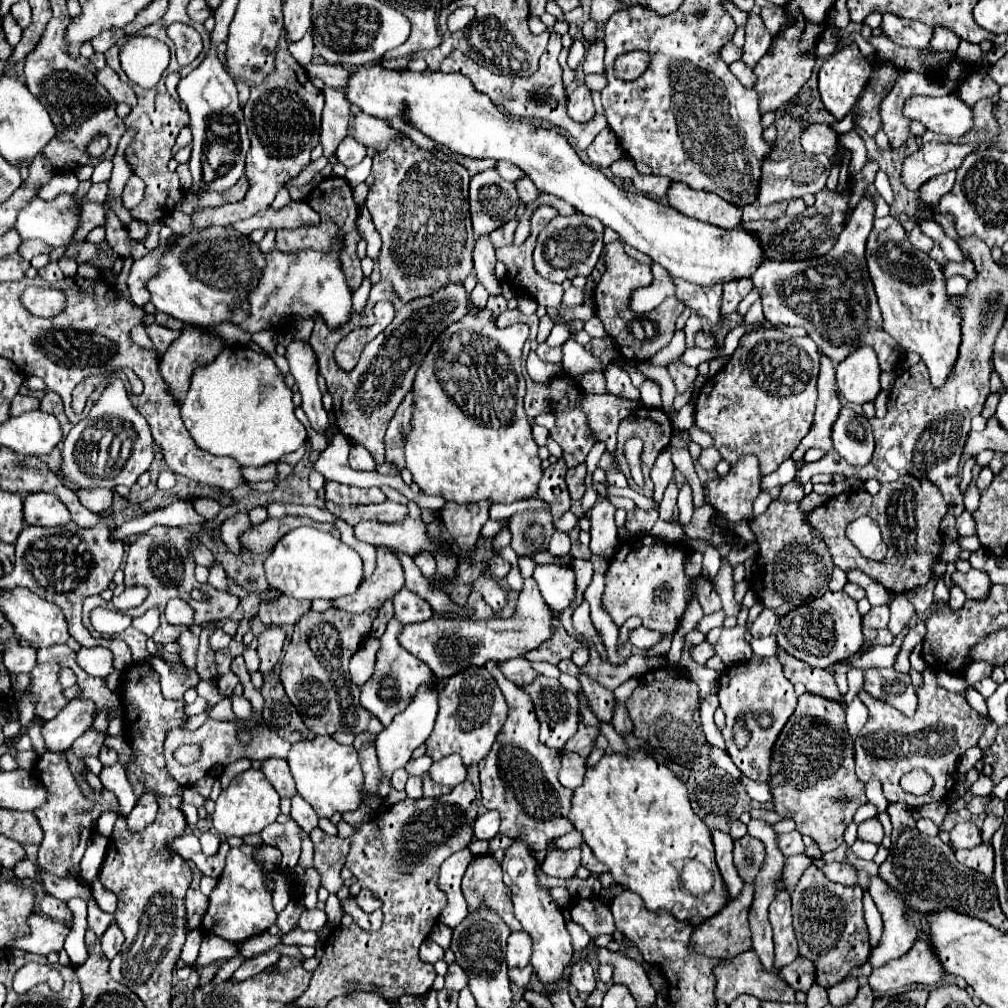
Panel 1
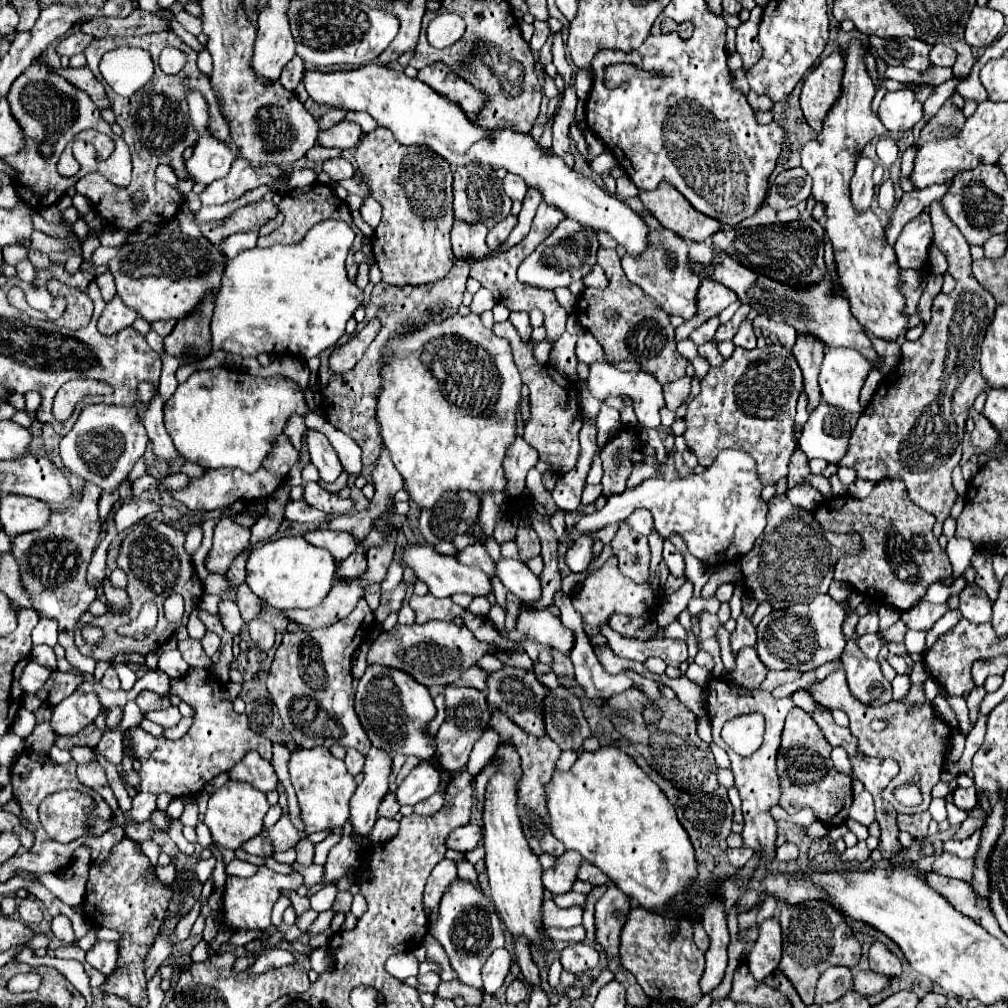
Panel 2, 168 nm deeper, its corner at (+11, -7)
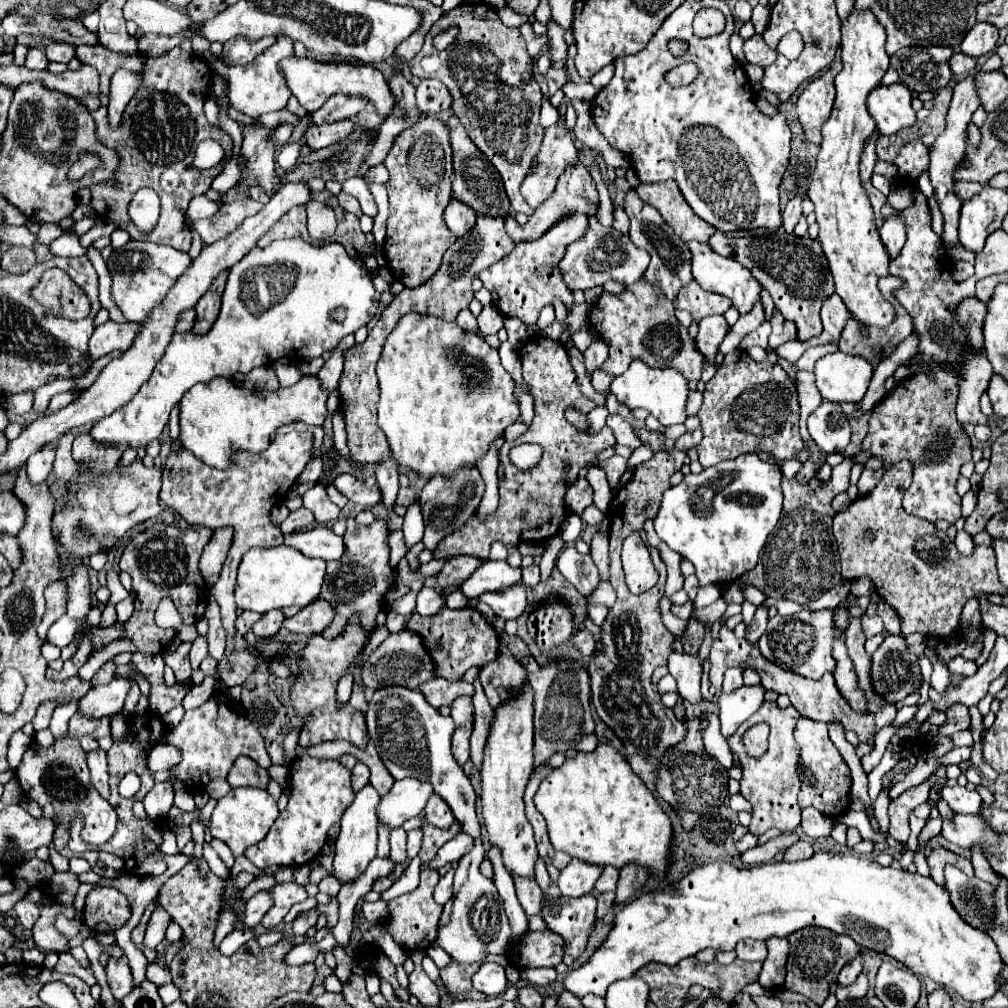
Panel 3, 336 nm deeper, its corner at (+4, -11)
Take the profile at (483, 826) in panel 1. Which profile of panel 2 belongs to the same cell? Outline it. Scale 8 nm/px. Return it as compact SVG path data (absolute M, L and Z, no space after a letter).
M474 824L460 826L460 828L456 828L456 830L448 836L446 846L452 848L452 850L470 852L470 850L474 850L474 848L482 842L482 832L484 832L482 826L474 826Z

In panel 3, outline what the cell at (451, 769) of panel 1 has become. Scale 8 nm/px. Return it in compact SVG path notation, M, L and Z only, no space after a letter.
M403 778L395 782L391 790L379 800L379 824L385 824L389 830L403 826L405 820L421 814L431 794L431 786L427 786L427 782L419 782L417 778Z

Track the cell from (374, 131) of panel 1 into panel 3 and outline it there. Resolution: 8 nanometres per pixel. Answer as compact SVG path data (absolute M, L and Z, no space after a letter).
M339 120L331 124L321 124L321 126L311 124L303 134L303 142L311 150L321 150L331 144L337 144L339 140L345 140L347 134L353 132L353 128L355 124L351 120Z

